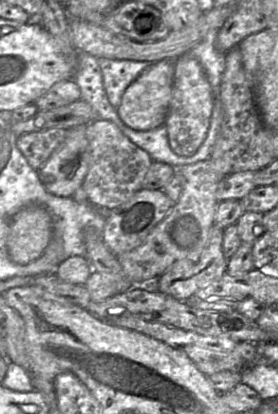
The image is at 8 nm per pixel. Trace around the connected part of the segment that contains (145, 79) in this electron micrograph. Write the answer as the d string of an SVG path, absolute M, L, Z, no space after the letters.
M162 59L150 63L125 90L117 113L125 125L136 131L147 131L165 123L174 82L175 60Z

